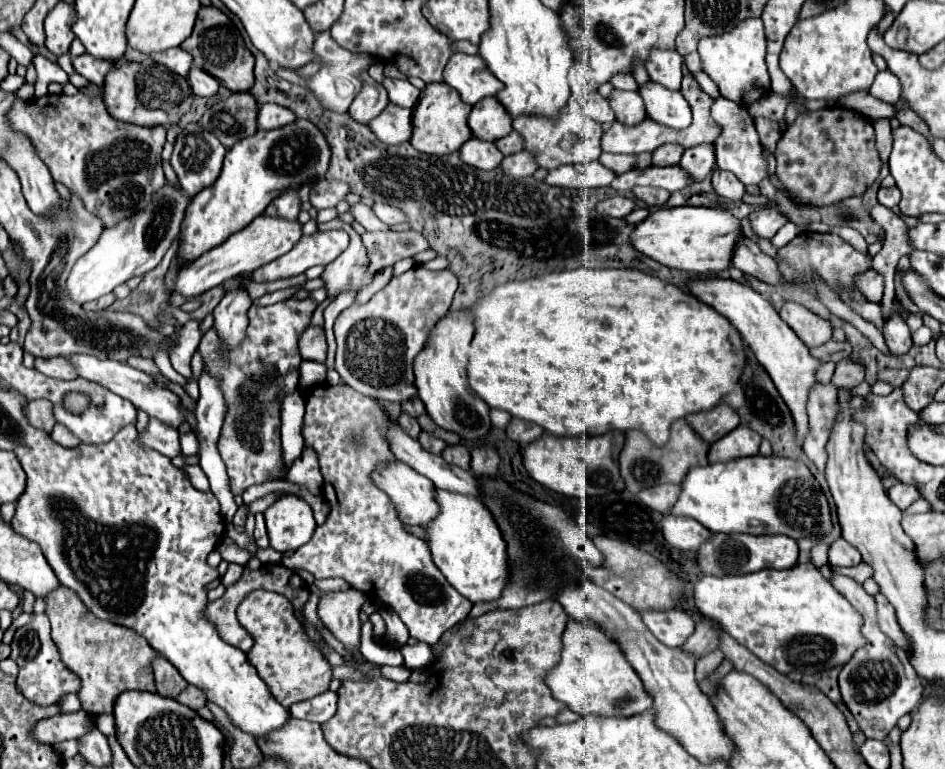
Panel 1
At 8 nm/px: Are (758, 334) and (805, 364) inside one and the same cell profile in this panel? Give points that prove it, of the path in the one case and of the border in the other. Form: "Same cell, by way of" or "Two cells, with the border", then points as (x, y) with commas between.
Same cell, by way of (758, 337), (794, 364)

